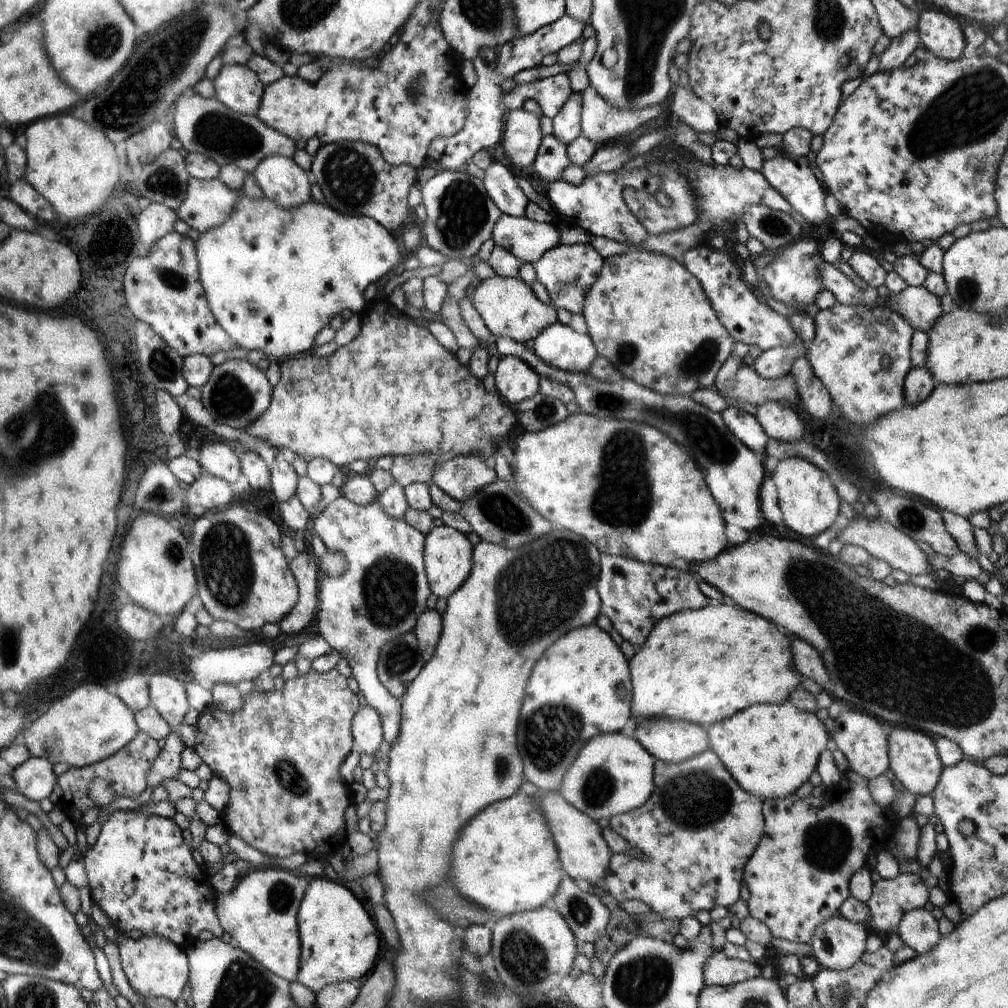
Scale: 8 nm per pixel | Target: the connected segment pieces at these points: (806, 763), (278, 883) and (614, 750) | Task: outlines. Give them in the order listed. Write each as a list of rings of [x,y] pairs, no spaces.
[[[789,700],[781,705],[770,703],[755,704],[737,712],[732,717],[714,724],[704,725],[708,737],[709,750],[714,752],[738,786],[762,800],[786,798],[794,794],[802,784],[809,780],[816,770],[820,753],[828,748],[830,732],[825,723],[814,713],[807,713],[796,708]]]
[[[282,868],[254,870],[227,893],[217,893],[215,916],[224,934],[236,940],[238,948],[255,958],[264,968],[289,983],[297,980],[301,942],[297,925],[299,906],[305,895],[306,877]]]
[[[628,731],[592,737],[564,774],[559,792],[572,806],[595,821],[640,808],[654,790],[655,758]]]

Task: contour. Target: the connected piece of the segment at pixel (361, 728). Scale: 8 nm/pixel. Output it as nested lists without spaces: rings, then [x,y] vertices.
[[[367,704],[360,706],[359,711],[353,716],[351,733],[360,751],[379,756],[378,748],[383,740],[383,726],[376,710]]]

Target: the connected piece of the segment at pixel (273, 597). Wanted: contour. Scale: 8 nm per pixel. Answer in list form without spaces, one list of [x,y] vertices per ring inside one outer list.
[[[238,505],[224,512],[214,510],[200,514],[192,528],[194,550],[191,552],[191,559],[194,564],[197,592],[204,608],[210,612],[214,620],[232,622],[244,631],[256,630],[270,622],[277,624],[296,606],[299,598],[297,582],[280,549],[283,534],[270,517]]]

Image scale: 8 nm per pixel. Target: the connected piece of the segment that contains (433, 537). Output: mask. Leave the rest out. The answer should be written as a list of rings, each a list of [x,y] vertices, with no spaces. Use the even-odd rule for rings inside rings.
[[[446,525],[434,527],[425,536],[423,559],[432,594],[447,599],[466,582],[472,570],[472,548],[467,535]]]

